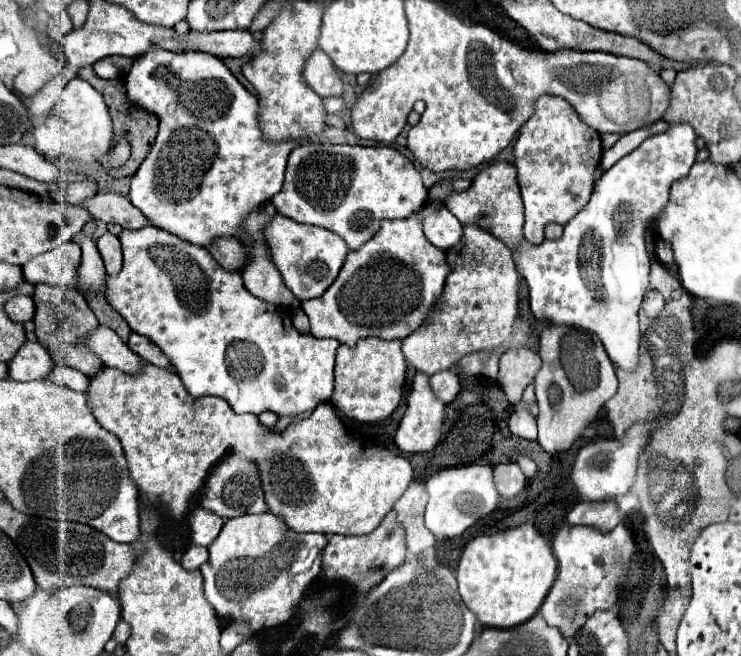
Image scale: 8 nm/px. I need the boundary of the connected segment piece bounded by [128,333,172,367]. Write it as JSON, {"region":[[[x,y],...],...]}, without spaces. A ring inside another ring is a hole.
{"region":[[[132,333],[130,335],[130,341],[128,341],[128,347],[138,353],[144,361],[152,363],[152,365],[158,365],[158,367],[172,367],[170,359],[160,351],[158,345],[154,345],[148,337],[144,335],[138,335],[138,333]]]}

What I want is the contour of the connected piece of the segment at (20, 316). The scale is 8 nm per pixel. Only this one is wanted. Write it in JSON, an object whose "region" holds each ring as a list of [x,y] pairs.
{"region":[[[18,295],[18,297],[12,297],[8,303],[6,303],[6,313],[12,321],[16,323],[26,323],[34,317],[34,301],[32,297],[28,295]]]}

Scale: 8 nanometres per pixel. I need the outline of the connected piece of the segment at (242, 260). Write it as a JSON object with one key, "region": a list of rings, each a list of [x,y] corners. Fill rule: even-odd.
{"region":[[[230,237],[216,239],[214,245],[210,243],[210,249],[208,251],[228,271],[242,271],[244,265],[246,265],[246,259],[248,259],[248,253],[246,253],[244,245],[236,237],[234,239],[230,239]]]}

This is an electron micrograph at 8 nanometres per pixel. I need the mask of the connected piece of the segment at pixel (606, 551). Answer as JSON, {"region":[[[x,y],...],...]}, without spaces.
{"region":[[[564,523],[552,541],[552,551],[558,561],[558,577],[540,607],[546,623],[558,627],[564,637],[572,637],[582,627],[582,619],[588,619],[598,609],[610,609],[618,601],[618,577],[622,575],[622,565],[630,559],[634,549],[632,533],[624,525],[618,525],[610,533],[602,533],[594,527],[572,527]]]}

